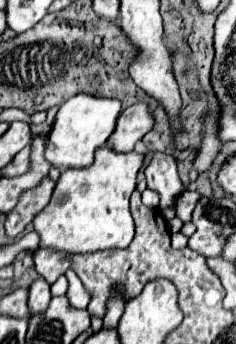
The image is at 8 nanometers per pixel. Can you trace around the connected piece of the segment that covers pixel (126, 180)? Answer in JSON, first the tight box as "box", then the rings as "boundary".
{"box":[33,147,143,253],"boundary":[[[105,147],[97,153],[97,161],[93,161],[89,169],[63,171],[49,205],[33,219],[33,227],[41,237],[39,247],[63,253],[91,253],[127,247],[135,235],[129,197],[135,191],[135,177],[141,165],[143,155],[135,151],[115,153]]]}

